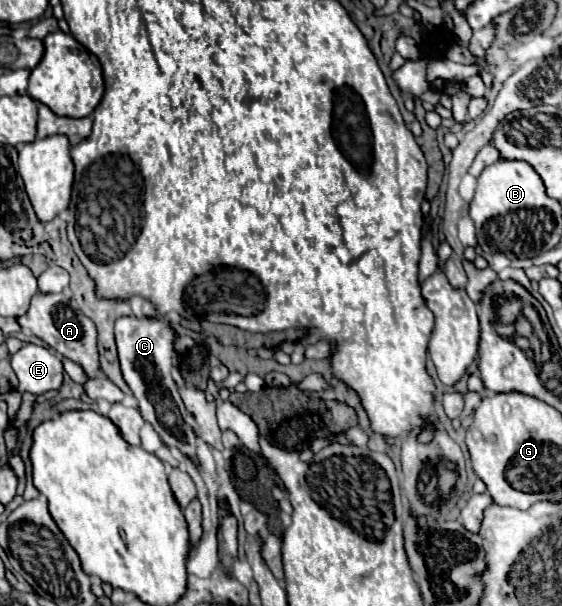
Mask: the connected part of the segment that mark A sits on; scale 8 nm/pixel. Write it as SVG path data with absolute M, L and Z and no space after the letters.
M64 292L60 294L36 294L30 302L28 312L18 318L18 324L22 326L22 330L30 330L34 336L38 336L40 340L44 340L50 348L54 348L56 352L60 352L62 356L70 358L72 362L80 364L82 370L86 372L86 382L84 382L84 392L92 398L92 400L108 400L108 402L122 402L124 394L122 390L112 384L106 376L102 376L100 370L100 352L98 352L98 332L96 332L96 324L84 316L78 308L74 310L72 306L72 298Z

